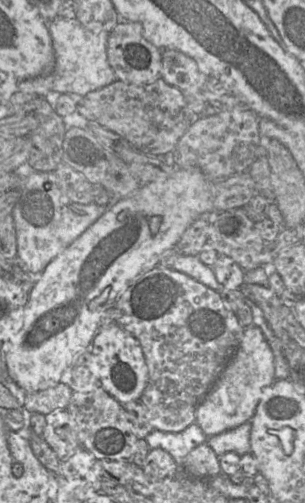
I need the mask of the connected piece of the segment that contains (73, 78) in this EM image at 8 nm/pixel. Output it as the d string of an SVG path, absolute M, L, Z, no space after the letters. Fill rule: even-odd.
M63 17L48 22L48 28L54 51L53 66L38 77L19 80L17 90L43 97L50 91L85 96L117 80L107 57L107 41L110 32L89 31L76 19Z

